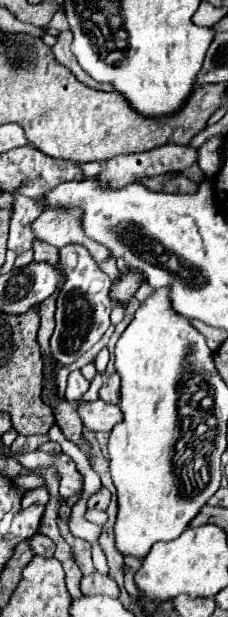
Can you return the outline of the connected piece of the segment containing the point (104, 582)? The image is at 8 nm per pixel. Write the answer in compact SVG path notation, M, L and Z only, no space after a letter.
M93 571L91 575L83 575L81 579L81 593L83 595L109 595L109 597L119 597L119 587L109 575L101 575L99 571Z

